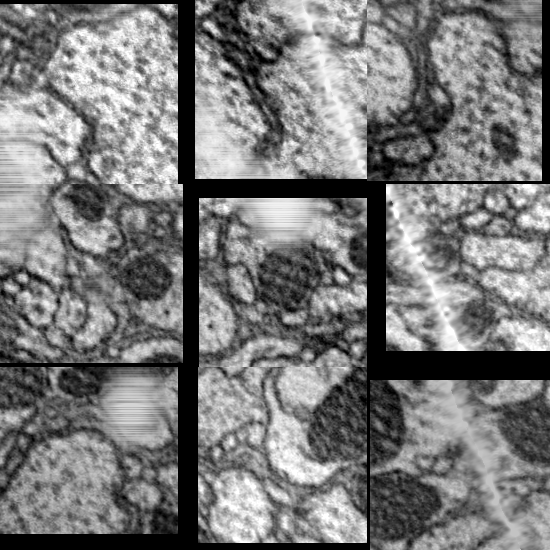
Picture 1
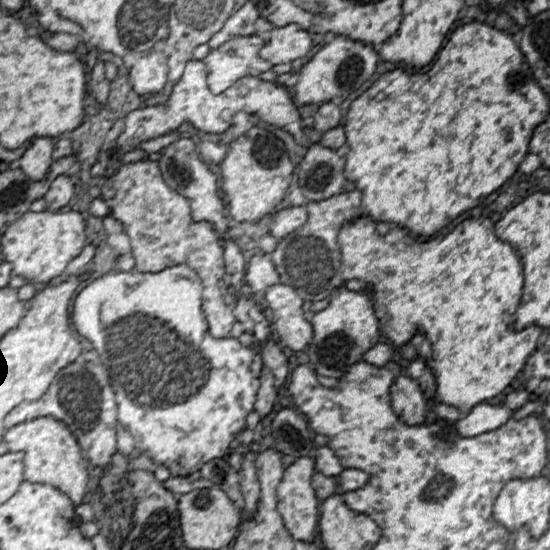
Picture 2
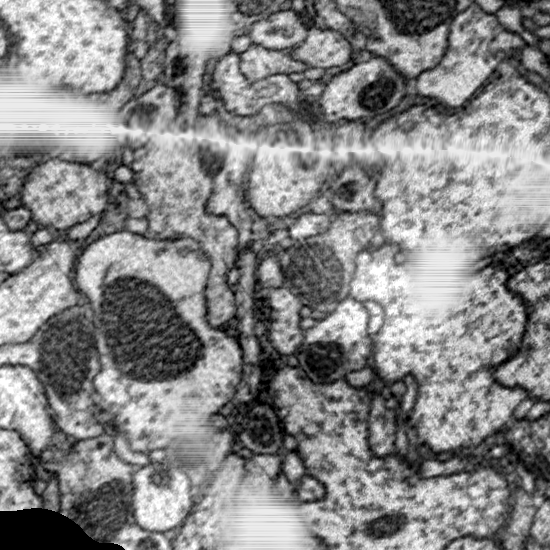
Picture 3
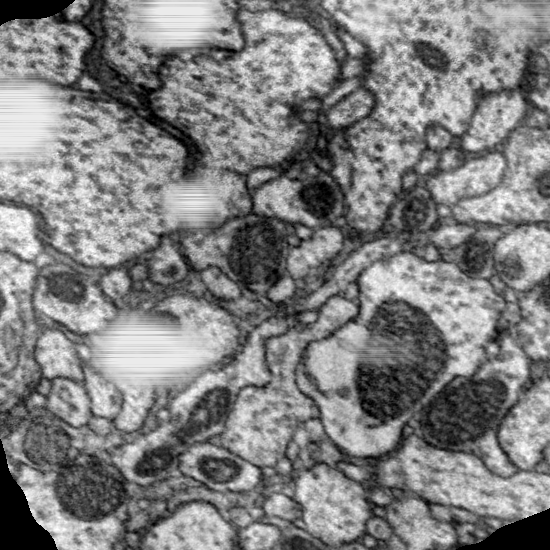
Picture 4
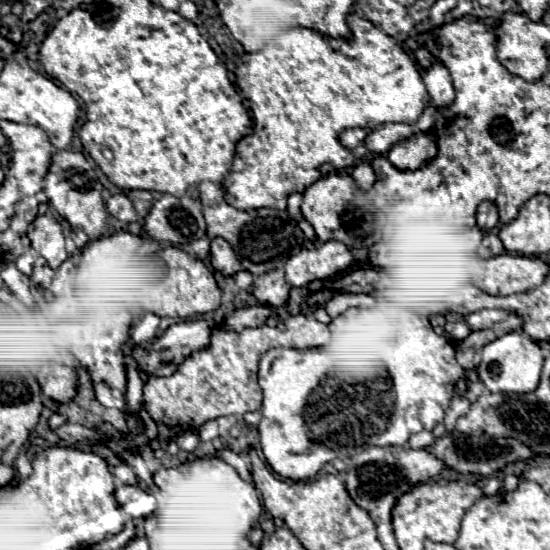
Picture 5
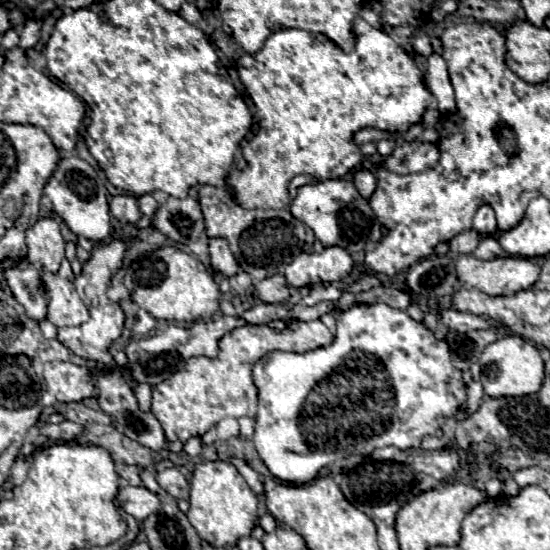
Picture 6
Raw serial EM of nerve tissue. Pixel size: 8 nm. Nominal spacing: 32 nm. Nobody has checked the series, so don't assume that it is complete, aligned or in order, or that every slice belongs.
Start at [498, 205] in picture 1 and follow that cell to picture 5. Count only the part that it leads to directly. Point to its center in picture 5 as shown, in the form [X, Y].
[488, 218]

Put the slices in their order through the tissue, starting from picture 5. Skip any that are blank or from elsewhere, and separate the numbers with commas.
5, 2, 6, 3, 4, 1

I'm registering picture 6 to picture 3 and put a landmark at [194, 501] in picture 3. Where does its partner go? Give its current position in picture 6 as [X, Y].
[509, 336]

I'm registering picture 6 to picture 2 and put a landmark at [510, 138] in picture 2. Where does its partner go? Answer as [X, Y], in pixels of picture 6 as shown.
[161, 28]

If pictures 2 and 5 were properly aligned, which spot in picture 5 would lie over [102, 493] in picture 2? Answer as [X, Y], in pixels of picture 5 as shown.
[475, 468]

